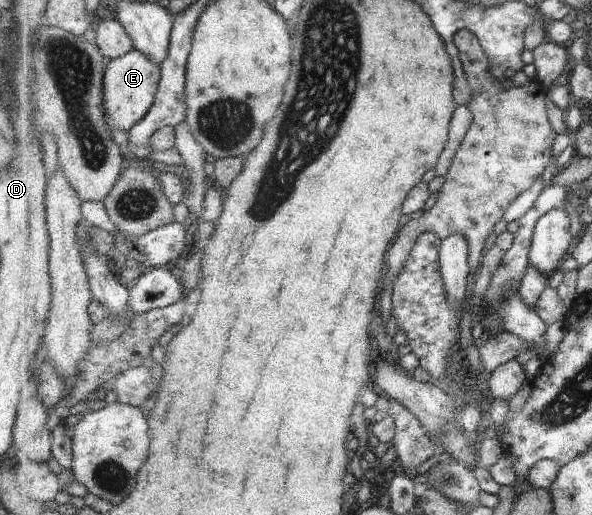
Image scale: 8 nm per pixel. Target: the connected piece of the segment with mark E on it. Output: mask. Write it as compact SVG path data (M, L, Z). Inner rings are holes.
M132 50L125 56L107 61L103 78L103 107L107 127L112 130L130 131L153 108L161 81L161 66L141 51Z

